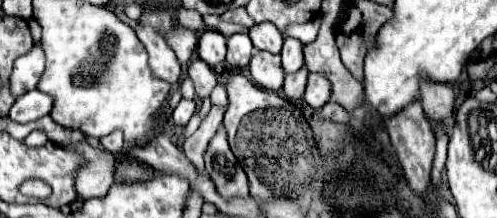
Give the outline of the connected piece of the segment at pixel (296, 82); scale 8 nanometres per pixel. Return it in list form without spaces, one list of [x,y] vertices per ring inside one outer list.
[[[302,67],[298,73],[290,73],[284,77],[284,85],[282,85],[282,93],[288,101],[298,101],[304,95],[306,89],[306,79],[308,79],[308,71]]]

